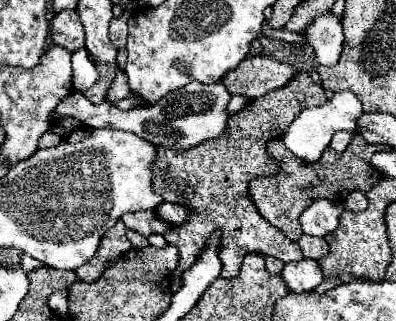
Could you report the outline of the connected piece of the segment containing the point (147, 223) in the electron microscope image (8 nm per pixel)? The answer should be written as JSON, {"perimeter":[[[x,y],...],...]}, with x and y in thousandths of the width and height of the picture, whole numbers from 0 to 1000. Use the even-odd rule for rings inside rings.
{"perimeter":[[[341,657],[341,664],[316,664],[306,676],[321,713],[356,726],[361,738],[376,738],[381,726],[412,726],[417,713],[437,707],[427,695],[402,695],[391,657]]]}

